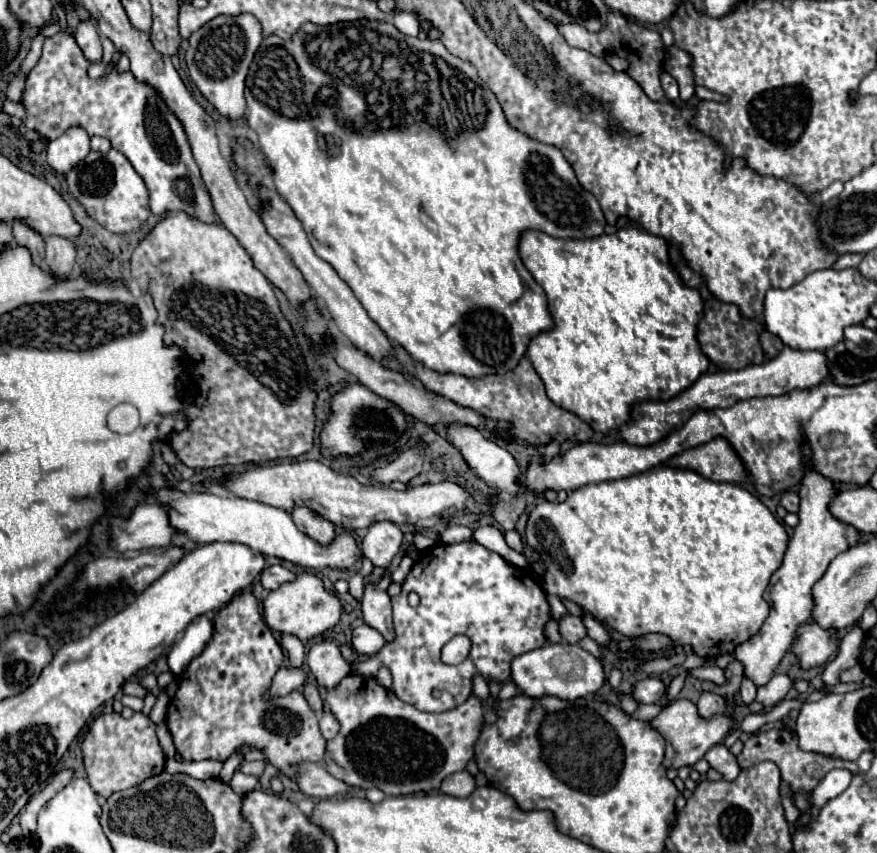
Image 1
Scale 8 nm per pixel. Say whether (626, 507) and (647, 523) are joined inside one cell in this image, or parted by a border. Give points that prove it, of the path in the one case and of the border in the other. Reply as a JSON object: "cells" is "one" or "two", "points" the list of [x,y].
{"cells":"one","points":[[635,522]]}

